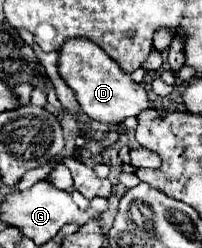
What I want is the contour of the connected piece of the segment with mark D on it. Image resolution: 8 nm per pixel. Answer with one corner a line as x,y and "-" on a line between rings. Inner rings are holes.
68,39
58,49
58,75
64,79
64,83
74,91
76,101
80,103
82,111
100,123
106,125
118,125
128,117
140,115
144,109
148,109
148,93
140,83
134,83
130,75
120,71
118,63
106,55
104,49
100,49
96,43
90,43
88,39

